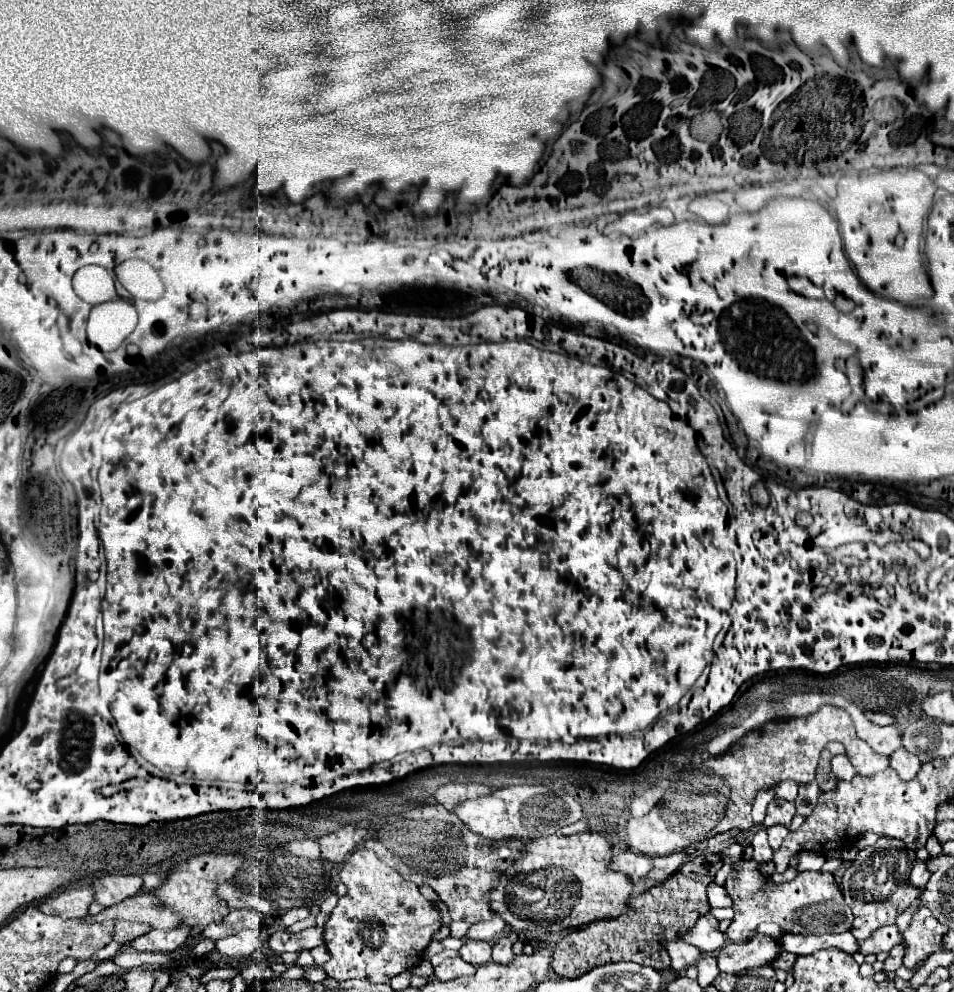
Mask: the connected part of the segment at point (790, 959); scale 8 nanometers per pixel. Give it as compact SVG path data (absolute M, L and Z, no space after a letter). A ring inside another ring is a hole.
M781 952L781 954L771 962L771 968L775 968L775 970L779 970L779 968L791 970L793 964L795 964L795 954L791 954L791 952Z

